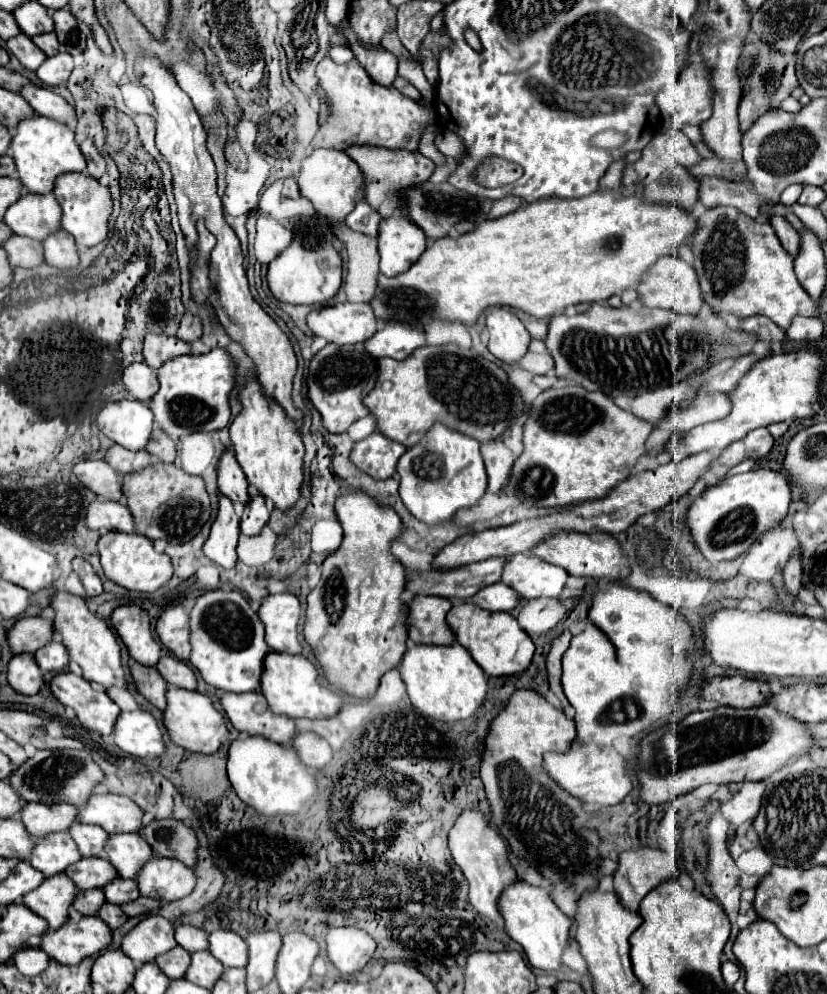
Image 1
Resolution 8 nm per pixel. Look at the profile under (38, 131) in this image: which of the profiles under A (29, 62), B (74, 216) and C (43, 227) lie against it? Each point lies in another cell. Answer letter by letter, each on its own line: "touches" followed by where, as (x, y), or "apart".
A: apart
B: touches (64, 173)
C: touches (37, 193)

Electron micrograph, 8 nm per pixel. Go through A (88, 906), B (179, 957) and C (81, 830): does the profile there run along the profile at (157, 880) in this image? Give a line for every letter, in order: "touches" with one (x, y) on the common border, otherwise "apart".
A: apart
B: apart
C: apart

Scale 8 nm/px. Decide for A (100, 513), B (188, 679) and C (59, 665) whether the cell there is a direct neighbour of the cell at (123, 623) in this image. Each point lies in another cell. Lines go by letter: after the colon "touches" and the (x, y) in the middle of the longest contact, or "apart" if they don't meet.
A: apart
B: touches (159, 658)
C: apart

